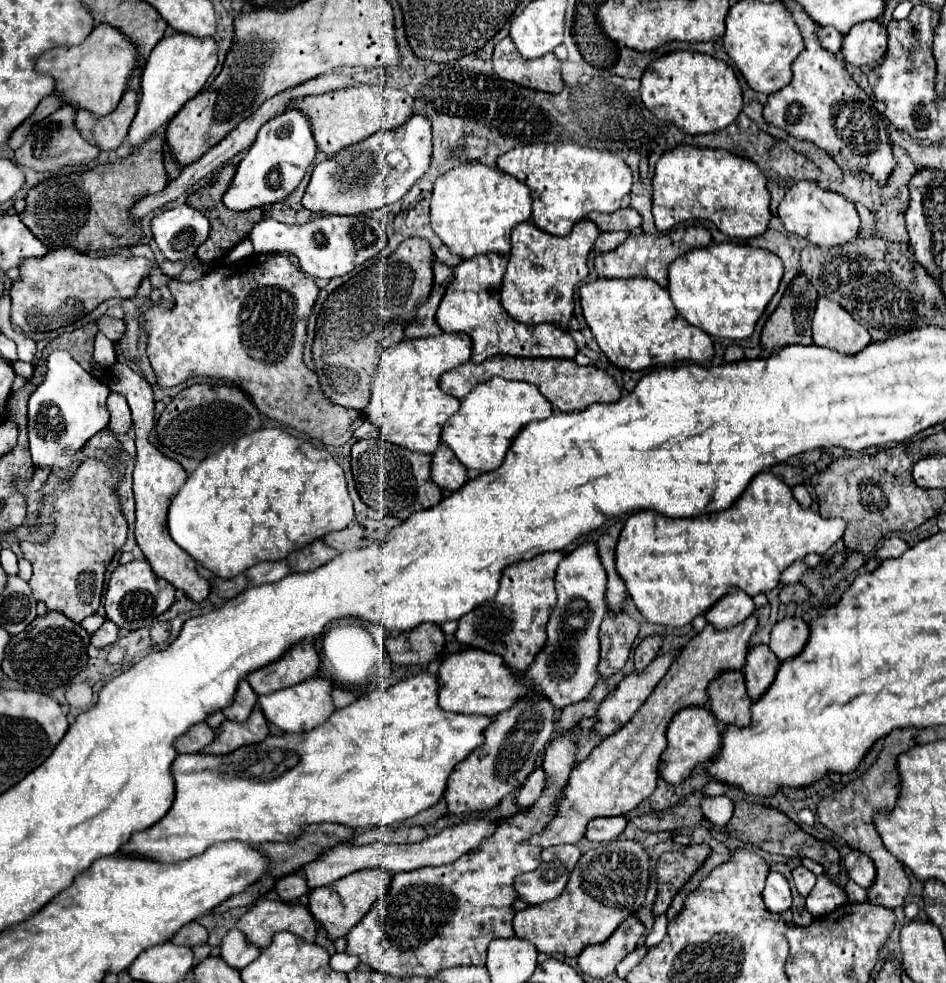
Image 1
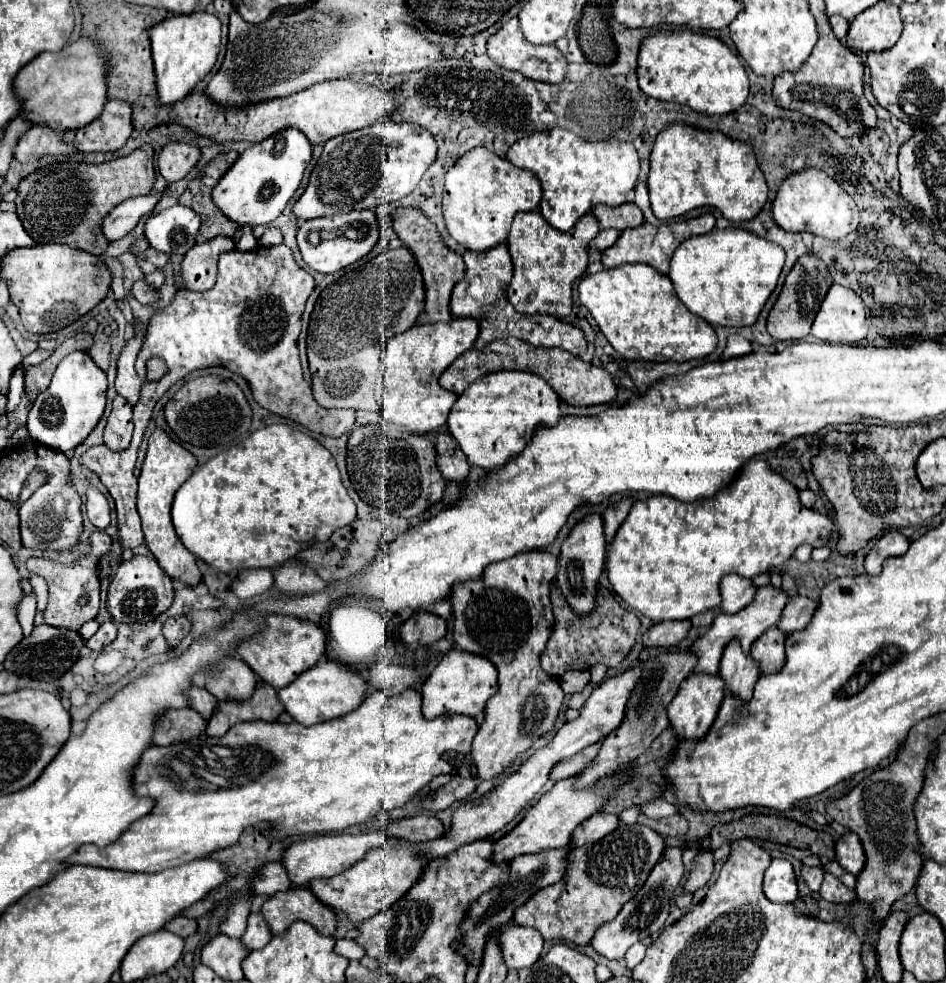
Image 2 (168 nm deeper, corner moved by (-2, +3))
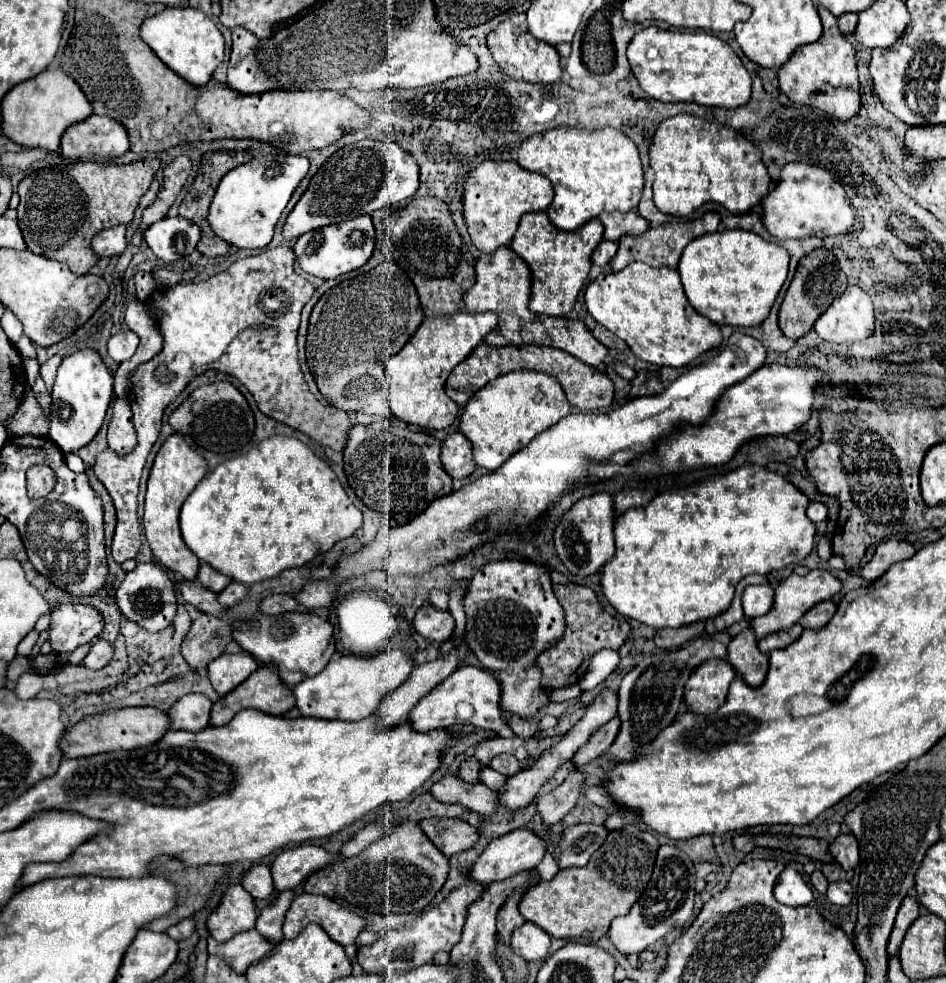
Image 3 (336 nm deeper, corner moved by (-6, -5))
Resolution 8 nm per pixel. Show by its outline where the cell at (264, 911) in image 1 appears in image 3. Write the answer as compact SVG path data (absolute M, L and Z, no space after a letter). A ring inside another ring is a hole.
M301 893L291 901L289 911L285 913L283 921L285 939L297 937L297 933L309 923L321 925L325 933L343 947L355 943L357 933L365 925L365 921L359 915L335 903L333 899L323 895Z

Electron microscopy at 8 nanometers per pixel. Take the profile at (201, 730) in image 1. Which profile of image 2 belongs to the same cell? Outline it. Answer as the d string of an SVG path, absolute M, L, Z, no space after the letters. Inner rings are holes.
M167 709L161 713L155 725L153 745L171 745L175 741L187 741L205 731L207 721L193 709Z

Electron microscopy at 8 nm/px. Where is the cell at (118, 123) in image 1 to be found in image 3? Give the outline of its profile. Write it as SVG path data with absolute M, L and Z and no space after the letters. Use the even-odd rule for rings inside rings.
M93 115L81 125L73 125L61 139L61 155L79 159L85 155L121 157L129 149L129 137L121 123L111 117Z

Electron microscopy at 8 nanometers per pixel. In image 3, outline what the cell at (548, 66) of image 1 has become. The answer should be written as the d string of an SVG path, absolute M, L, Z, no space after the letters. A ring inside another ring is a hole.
M513 15L511 19L503 21L497 29L489 33L487 47L493 53L493 59L513 79L531 81L531 83L559 83L561 81L561 57L553 45L545 45L543 41L535 41L535 37L527 31L525 15Z

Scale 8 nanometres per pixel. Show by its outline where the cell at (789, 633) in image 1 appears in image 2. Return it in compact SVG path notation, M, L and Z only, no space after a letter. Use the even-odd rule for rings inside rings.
M797 595L793 597L787 607L783 609L783 615L781 615L781 621L777 623L777 627L783 631L783 633L793 633L793 631L801 631L809 625L813 613L817 611L819 607L819 601L813 601L809 597L803 597L803 595Z

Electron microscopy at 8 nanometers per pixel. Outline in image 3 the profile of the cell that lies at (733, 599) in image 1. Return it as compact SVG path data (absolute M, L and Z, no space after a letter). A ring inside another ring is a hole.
M749 585L745 587L741 601L743 601L745 617L749 619L761 617L773 605L773 589L769 585Z

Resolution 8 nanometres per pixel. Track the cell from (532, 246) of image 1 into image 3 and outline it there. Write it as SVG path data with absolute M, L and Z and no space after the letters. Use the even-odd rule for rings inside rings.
M525 213L521 217L519 229L511 241L511 249L529 265L531 269L531 299L529 309L533 313L545 313L551 317L565 317L571 313L579 289L591 269L591 253L603 239L603 225L599 219L591 219L575 231L555 229L545 213Z

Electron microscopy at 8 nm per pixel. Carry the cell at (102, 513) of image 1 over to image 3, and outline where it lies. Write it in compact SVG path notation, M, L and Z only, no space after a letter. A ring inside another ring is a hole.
M59 603L51 609L51 645L53 651L57 653L71 653L73 649L77 649L79 645L97 639L105 627L103 615L93 609L91 605L83 605L83 603Z

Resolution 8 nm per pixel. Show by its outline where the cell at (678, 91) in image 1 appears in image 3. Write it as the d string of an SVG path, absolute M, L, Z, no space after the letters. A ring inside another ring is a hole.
M647 27L627 47L631 71L641 89L663 103L697 103L735 109L751 99L751 77L735 51L711 33L679 33Z

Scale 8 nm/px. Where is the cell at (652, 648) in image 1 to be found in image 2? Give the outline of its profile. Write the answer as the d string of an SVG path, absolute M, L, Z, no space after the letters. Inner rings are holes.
M661 621L661 623L655 623L643 635L643 643L647 647L655 647L655 645L675 647L687 635L689 629L691 629L691 621Z

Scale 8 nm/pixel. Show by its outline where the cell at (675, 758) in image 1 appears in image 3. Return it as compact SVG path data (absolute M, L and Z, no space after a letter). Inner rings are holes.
M725 659L705 661L705 665L699 665L685 685L683 699L687 711L695 715L709 715L711 711L717 711L725 703L727 689L735 677L733 667Z

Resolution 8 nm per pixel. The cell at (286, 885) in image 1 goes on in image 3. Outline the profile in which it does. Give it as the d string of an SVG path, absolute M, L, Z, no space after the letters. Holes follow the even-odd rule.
M255 865L245 877L243 887L251 893L253 899L269 899L275 893L271 869L265 865Z

